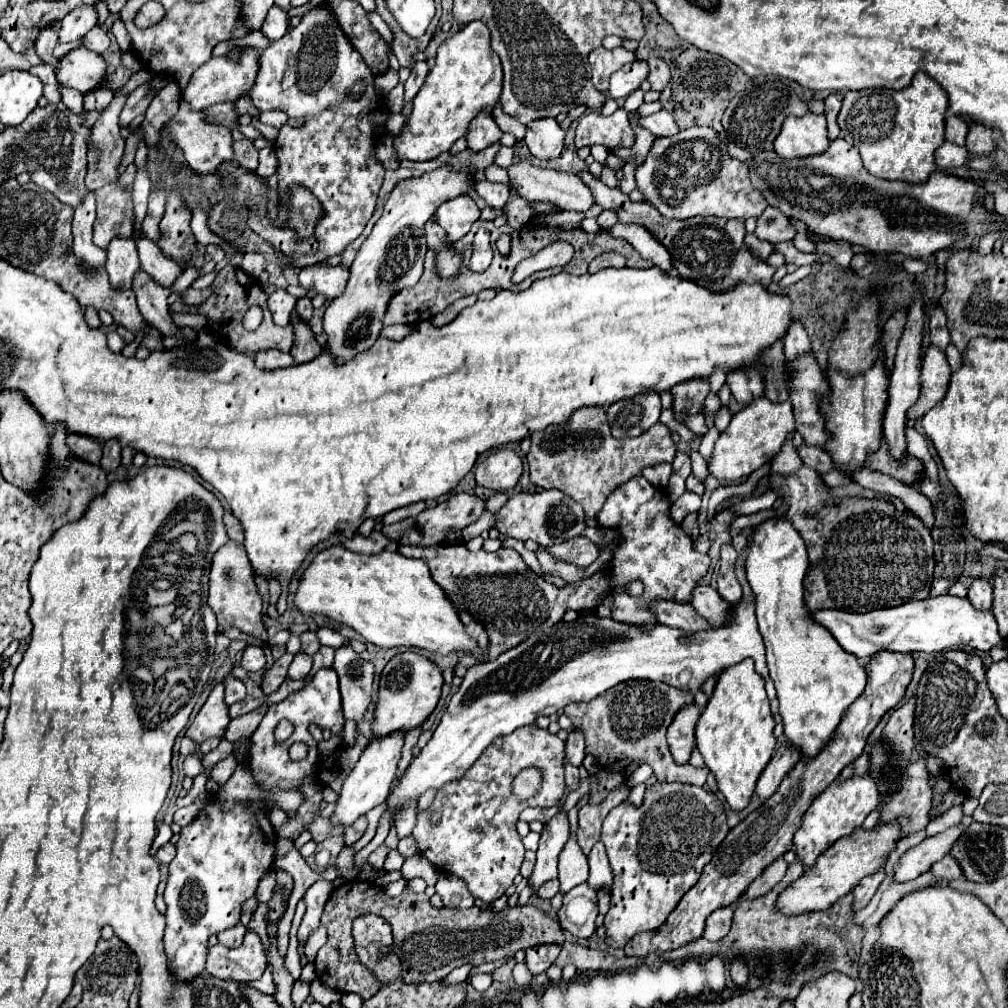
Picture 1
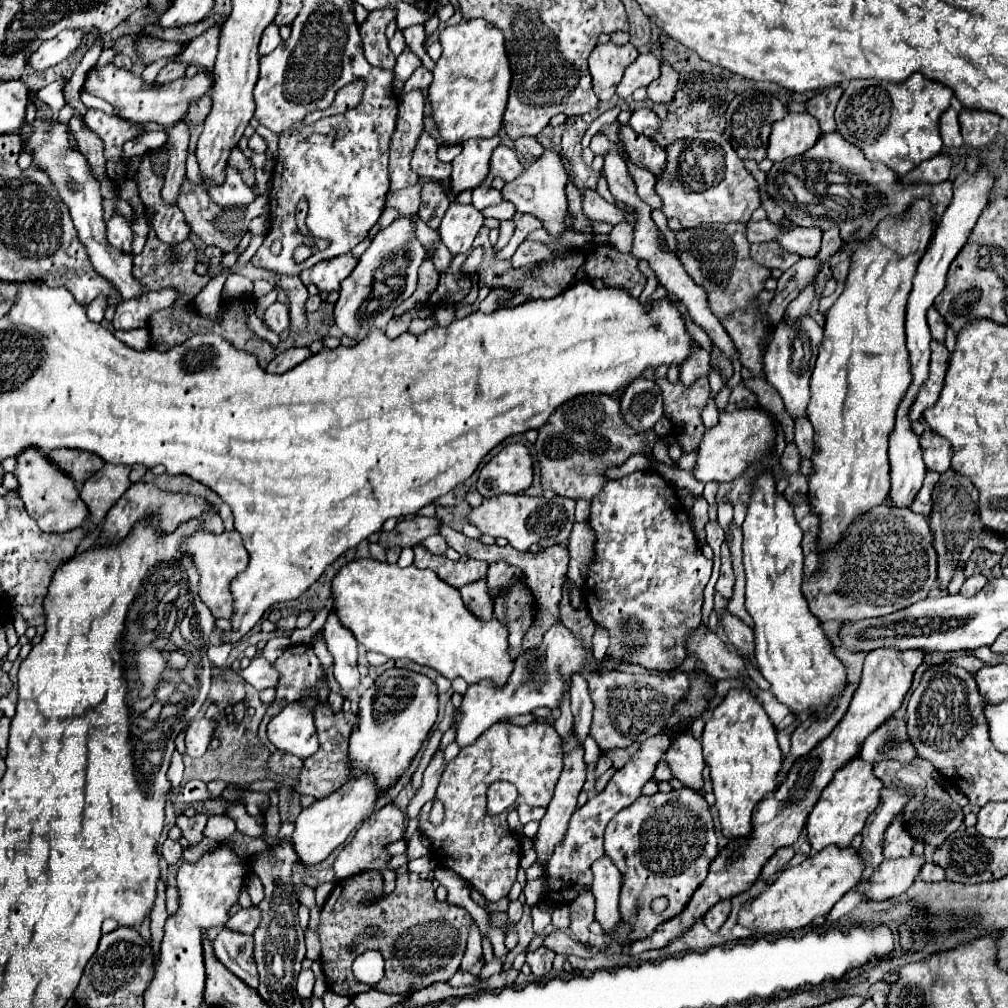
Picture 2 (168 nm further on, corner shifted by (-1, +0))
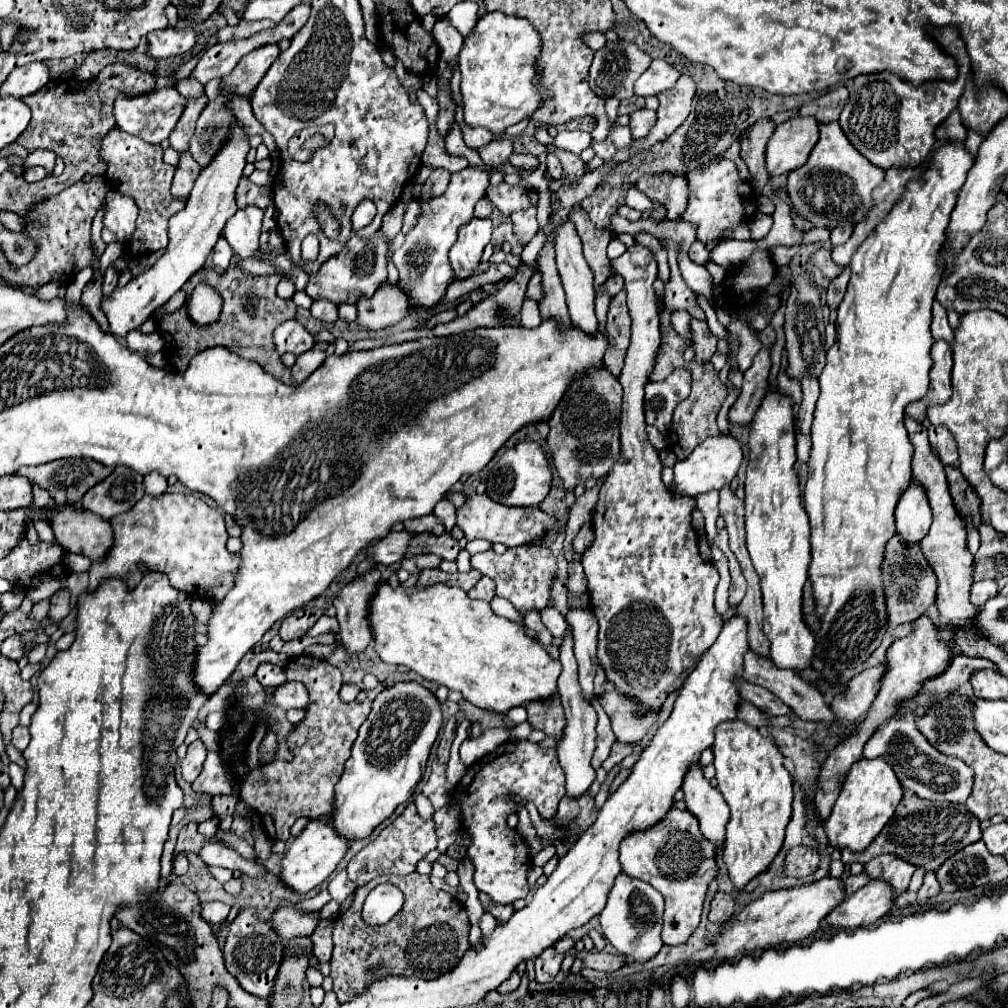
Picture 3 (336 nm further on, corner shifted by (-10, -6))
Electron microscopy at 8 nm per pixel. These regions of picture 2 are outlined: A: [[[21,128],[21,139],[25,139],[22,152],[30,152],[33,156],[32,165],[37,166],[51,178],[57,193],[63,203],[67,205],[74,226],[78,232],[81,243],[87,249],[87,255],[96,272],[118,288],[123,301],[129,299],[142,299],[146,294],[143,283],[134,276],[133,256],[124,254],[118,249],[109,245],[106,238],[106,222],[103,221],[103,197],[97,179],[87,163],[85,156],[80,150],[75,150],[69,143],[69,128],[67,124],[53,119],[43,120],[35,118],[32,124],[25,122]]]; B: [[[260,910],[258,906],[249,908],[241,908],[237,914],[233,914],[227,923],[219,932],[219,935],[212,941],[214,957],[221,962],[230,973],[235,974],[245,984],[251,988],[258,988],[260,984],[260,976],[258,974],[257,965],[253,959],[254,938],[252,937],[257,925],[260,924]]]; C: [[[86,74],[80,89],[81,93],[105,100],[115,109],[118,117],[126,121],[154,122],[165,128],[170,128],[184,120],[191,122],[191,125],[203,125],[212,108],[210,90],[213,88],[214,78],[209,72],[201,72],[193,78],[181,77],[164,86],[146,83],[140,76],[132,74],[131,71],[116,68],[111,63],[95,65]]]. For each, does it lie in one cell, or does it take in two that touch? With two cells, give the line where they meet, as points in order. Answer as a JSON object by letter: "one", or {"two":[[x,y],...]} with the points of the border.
{"A":"one","B":{"two":[[223,927],[231,932],[251,935]]},"C":{"two":[[209,95],[205,94],[199,97],[188,108],[185,119]]}}

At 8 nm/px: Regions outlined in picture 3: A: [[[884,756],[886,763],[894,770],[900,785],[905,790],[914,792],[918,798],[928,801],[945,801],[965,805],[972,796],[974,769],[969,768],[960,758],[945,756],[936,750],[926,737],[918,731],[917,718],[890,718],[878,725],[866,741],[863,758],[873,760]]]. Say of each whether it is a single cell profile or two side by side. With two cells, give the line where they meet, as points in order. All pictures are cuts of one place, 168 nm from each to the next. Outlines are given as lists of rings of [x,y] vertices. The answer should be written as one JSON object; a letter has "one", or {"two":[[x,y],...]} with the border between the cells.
{"A":"one"}

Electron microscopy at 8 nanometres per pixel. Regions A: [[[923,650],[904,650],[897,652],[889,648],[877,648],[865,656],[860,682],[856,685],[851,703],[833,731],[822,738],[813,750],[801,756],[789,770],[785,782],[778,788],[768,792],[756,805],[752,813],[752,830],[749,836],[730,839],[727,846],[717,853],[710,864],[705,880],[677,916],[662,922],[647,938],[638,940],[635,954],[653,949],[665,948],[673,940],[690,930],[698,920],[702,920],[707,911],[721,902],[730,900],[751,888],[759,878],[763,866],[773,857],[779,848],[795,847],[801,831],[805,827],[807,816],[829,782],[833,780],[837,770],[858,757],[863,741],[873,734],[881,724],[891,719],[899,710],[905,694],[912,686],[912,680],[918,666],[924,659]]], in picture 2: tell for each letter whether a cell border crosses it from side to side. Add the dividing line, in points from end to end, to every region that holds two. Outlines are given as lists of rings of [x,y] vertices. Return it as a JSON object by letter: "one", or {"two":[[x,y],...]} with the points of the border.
{"A":"one"}

